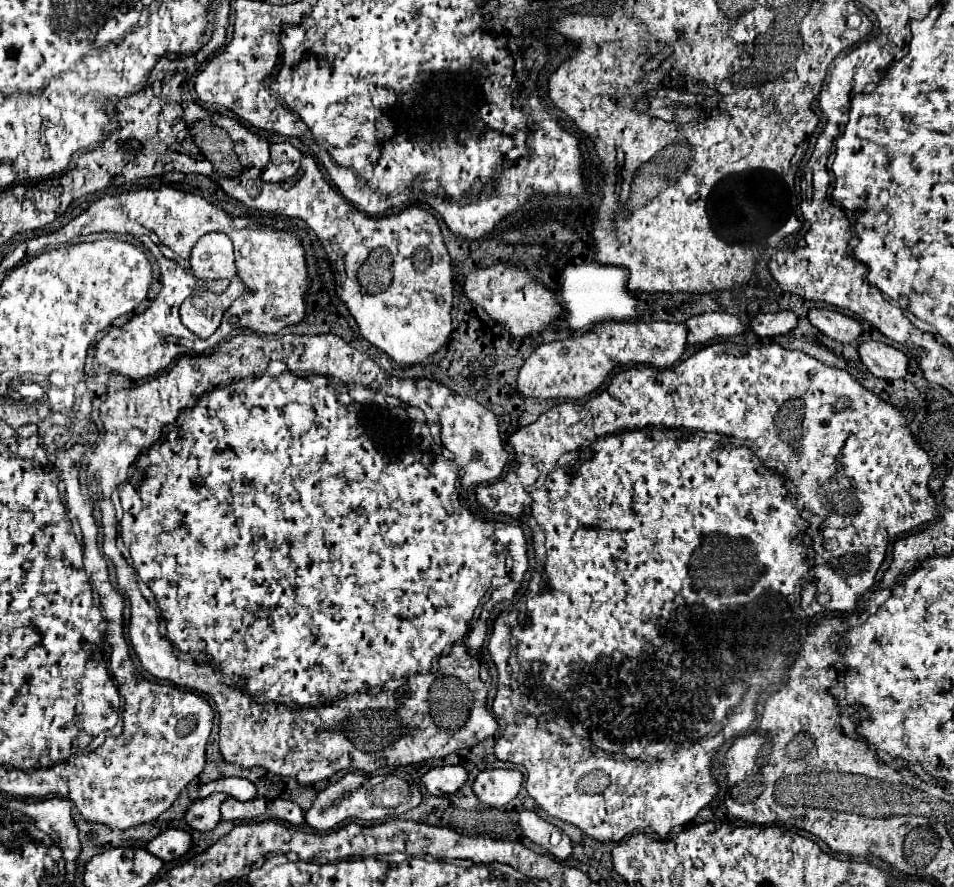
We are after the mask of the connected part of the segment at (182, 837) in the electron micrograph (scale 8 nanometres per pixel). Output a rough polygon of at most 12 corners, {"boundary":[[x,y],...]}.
{"boundary":[[165,829],[145,849],[161,861],[185,855],[191,837]]}

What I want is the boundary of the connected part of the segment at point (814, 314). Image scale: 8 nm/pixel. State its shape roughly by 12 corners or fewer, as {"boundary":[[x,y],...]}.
{"boundary":[[809,309],[813,327],[835,341],[855,341],[861,325],[833,309]]}

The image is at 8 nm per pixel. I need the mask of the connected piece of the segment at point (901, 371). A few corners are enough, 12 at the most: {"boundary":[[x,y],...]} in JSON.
{"boundary":[[881,341],[859,343],[863,365],[883,379],[907,373],[903,351]]}

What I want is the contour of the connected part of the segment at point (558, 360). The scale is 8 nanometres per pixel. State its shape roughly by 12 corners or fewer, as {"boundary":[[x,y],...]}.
{"boundary":[[603,321],[539,345],[519,371],[533,399],[581,399],[623,365],[671,367],[679,323]]}

